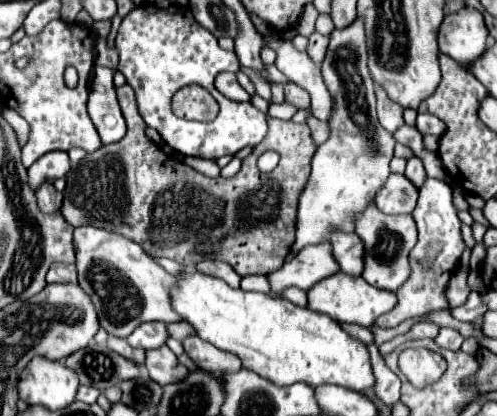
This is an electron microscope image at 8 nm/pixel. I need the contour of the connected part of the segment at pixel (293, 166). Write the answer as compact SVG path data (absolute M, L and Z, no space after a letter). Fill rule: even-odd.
M125 83L123 87L117 87L117 97L119 97L119 105L121 105L123 117L125 117L125 121L127 121L127 135L125 135L121 141L117 141L117 143L103 145L103 147L99 147L95 153L85 155L85 157L79 161L79 165L67 173L67 177L65 177L65 179L67 179L67 187L65 187L65 191L63 191L63 205L61 205L61 213L63 213L63 217L67 219L67 223L71 223L73 227L79 227L79 225L85 223L85 225L101 227L101 229L107 229L107 231L117 231L117 233L121 233L121 235L125 235L125 237L137 241L137 243L145 249L147 255L151 255L151 257L175 259L175 261L181 263L183 267L195 267L197 263L201 263L201 261L205 261L205 259L219 259L219 261L223 259L223 261L229 263L241 277L247 277L247 275L267 275L267 273L279 269L279 267L285 263L285 257L287 257L287 253L291 251L291 245L293 245L293 241L295 241L295 211L297 211L297 197L299 197L299 193L301 193L303 187L305 187L305 181L307 181L309 171L311 171L311 159L313 159L313 153L317 151L315 141L311 139L309 127L307 127L307 125L297 125L295 121L283 121L283 119L273 119L273 117L269 117L269 119L267 119L269 131L267 131L265 139L253 149L253 153L251 153L249 157L243 159L241 171L239 171L237 175L229 177L229 179L223 179L223 177L209 179L209 177L197 173L195 169L191 169L189 165L185 165L185 163L181 163L181 161L177 161L177 159L167 157L167 155L145 135L147 125L145 125L143 117L141 117L139 111L137 111L135 93L133 93L133 89L131 89L127 83ZM267 149L275 149L275 151L281 155L281 159L279 159L279 165L277 165L271 173L261 173L261 171L257 169L257 157L259 157L263 151L267 151Z

